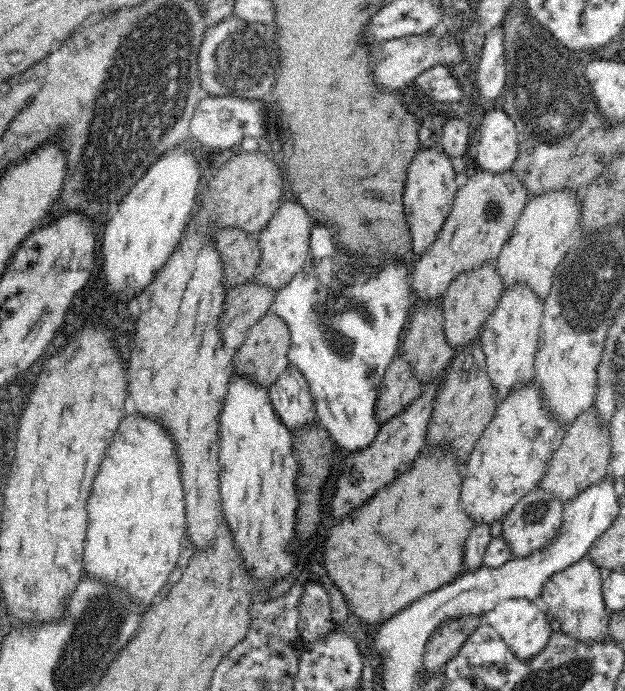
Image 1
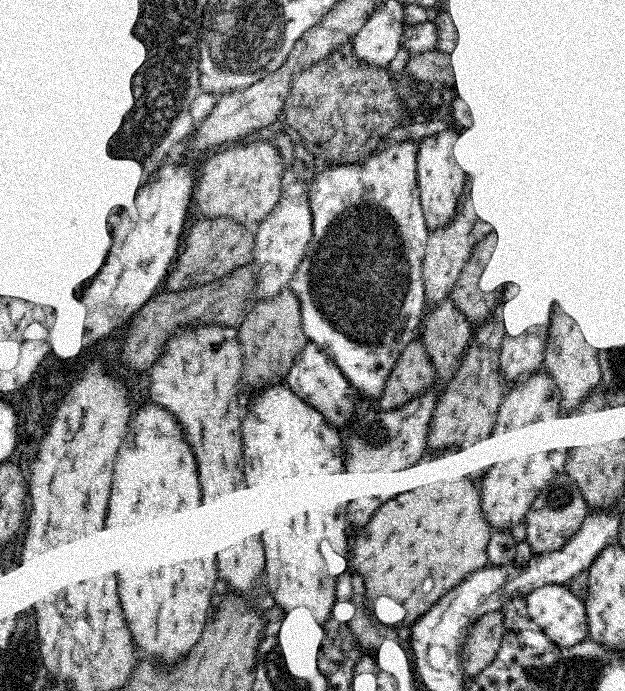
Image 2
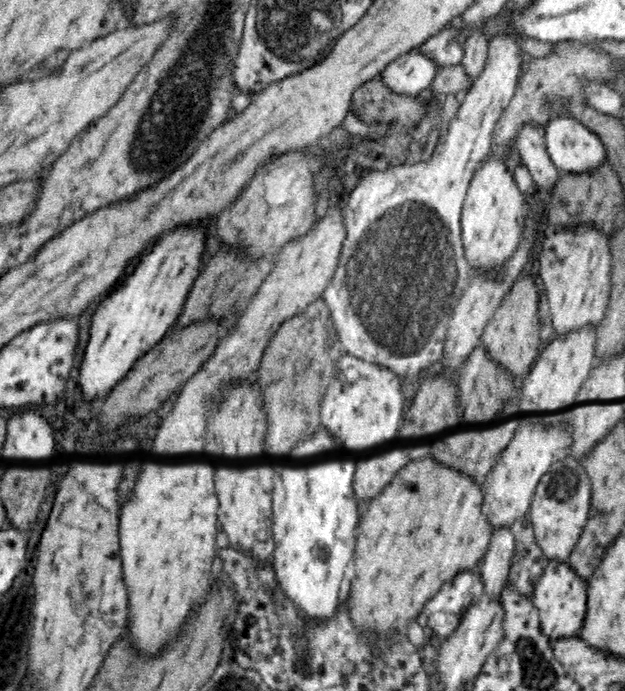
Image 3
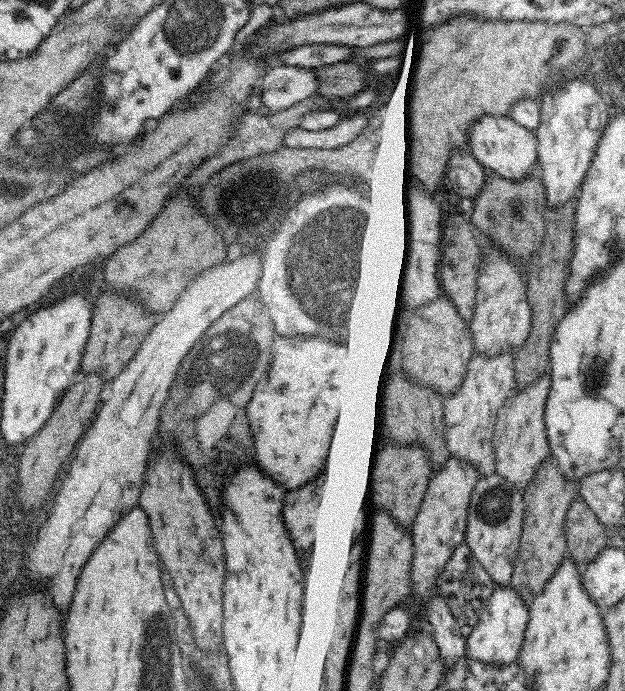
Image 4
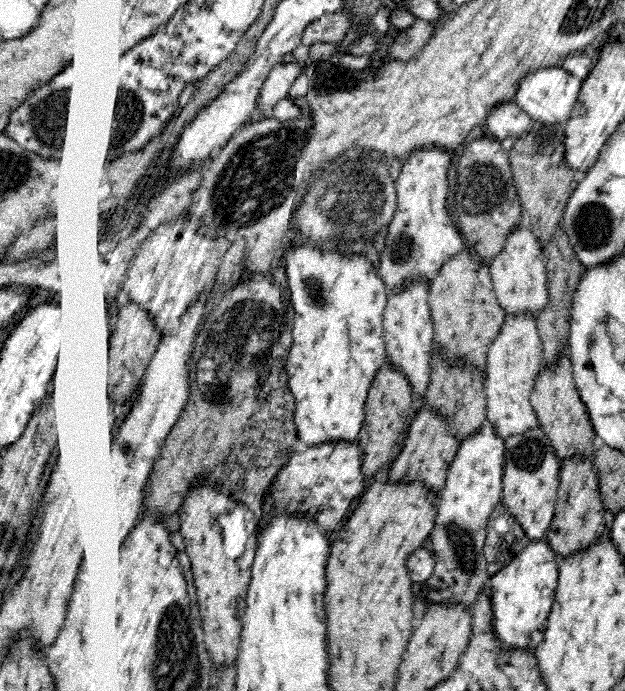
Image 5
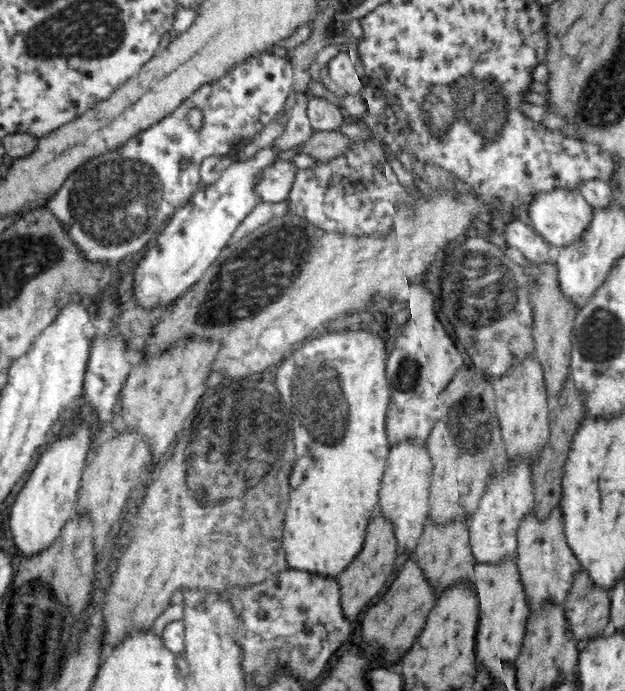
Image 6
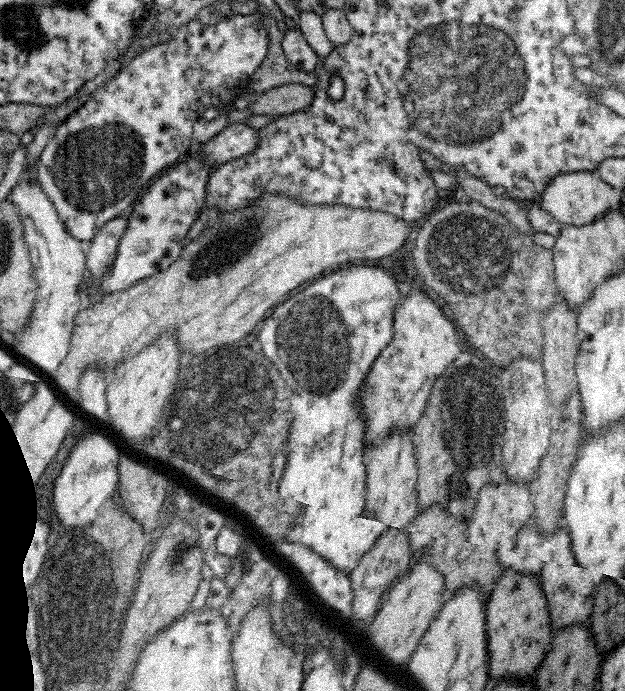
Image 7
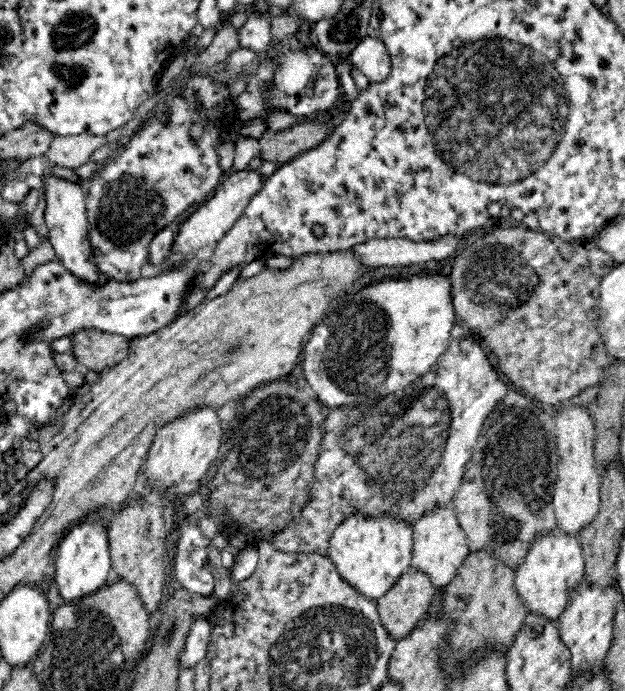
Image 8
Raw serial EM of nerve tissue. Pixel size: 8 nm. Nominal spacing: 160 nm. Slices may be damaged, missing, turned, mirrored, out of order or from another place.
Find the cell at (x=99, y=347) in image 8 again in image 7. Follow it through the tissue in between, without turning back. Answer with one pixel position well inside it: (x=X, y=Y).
(x=6, y=268)

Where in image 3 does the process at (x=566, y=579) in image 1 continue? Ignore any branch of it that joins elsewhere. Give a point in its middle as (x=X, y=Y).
(x=622, y=616)

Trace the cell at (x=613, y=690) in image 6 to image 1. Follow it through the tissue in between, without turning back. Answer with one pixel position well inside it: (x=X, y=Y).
(x=621, y=589)

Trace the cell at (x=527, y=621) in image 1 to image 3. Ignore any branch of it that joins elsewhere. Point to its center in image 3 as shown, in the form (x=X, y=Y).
(x=562, y=596)

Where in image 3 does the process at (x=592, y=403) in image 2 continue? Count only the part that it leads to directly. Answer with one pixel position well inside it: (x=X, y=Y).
(x=613, y=465)

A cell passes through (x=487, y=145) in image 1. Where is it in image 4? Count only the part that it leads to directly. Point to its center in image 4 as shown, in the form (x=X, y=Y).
(x=506, y=148)

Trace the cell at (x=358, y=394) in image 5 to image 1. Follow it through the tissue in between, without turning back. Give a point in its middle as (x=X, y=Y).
(x=291, y=394)

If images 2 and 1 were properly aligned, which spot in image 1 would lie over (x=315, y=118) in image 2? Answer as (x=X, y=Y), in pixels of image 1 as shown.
(x=309, y=154)

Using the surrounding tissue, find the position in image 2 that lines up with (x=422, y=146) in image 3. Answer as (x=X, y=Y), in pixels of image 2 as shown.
(x=375, y=140)

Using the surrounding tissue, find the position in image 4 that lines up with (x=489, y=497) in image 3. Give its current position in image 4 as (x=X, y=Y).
(x=428, y=511)

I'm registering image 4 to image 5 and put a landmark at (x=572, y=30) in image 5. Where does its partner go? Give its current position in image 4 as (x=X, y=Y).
(x=534, y=96)

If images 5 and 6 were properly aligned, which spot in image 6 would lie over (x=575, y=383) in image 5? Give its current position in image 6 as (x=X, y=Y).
(x=562, y=492)

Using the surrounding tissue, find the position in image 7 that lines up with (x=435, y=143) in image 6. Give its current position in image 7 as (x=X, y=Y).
(x=430, y=112)

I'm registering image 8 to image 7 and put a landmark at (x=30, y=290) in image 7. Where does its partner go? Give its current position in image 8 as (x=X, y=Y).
(x=75, y=324)

